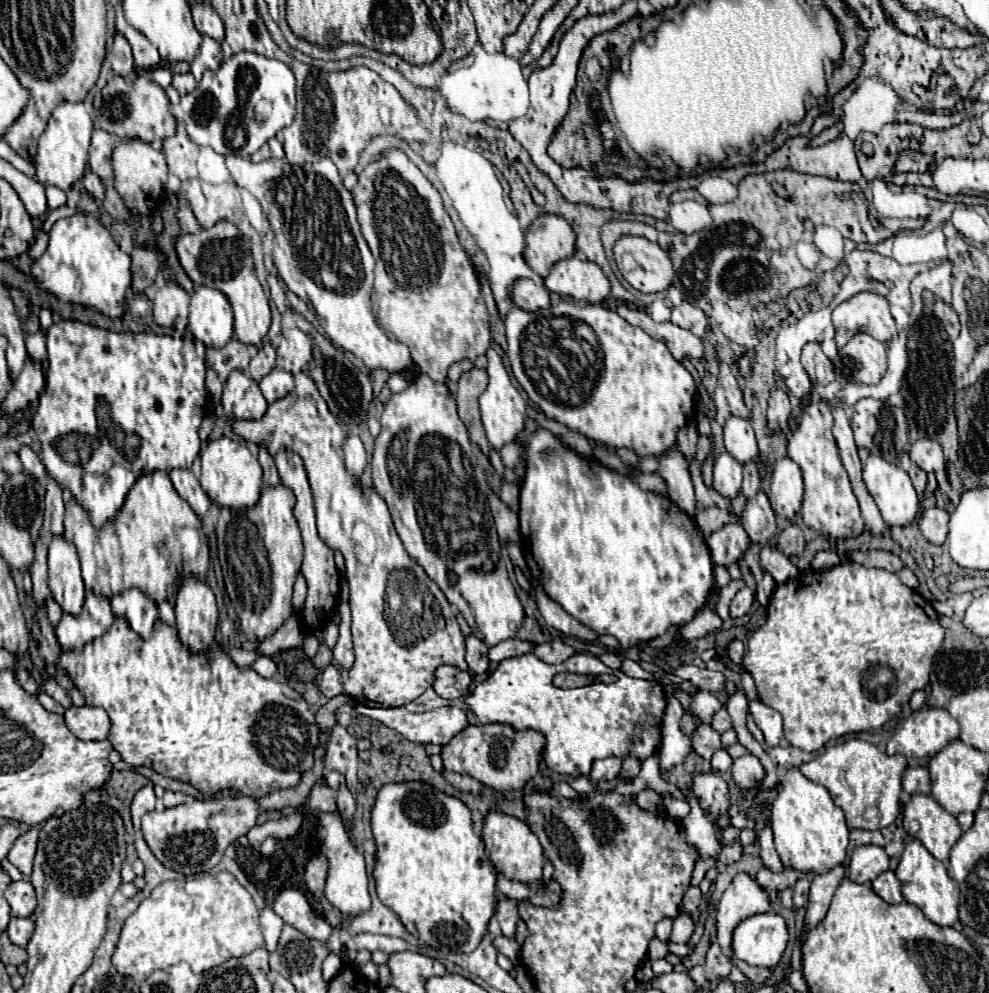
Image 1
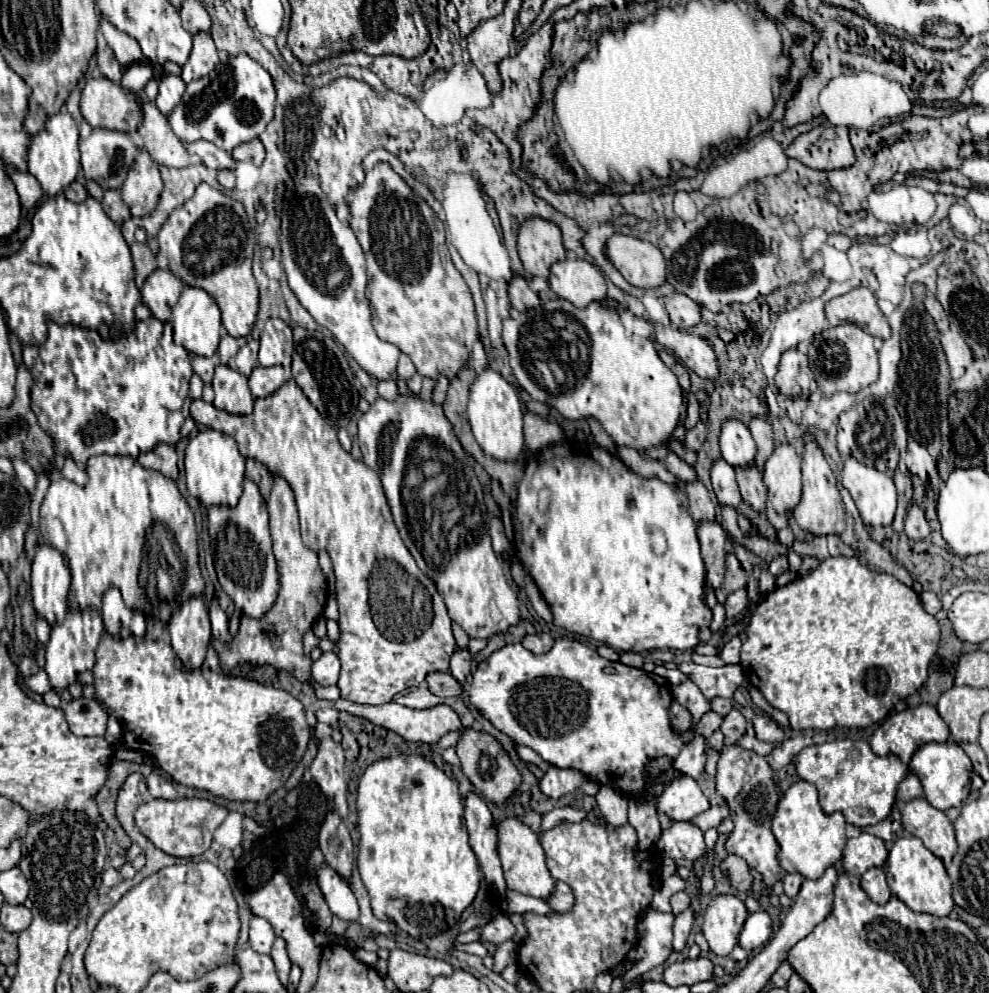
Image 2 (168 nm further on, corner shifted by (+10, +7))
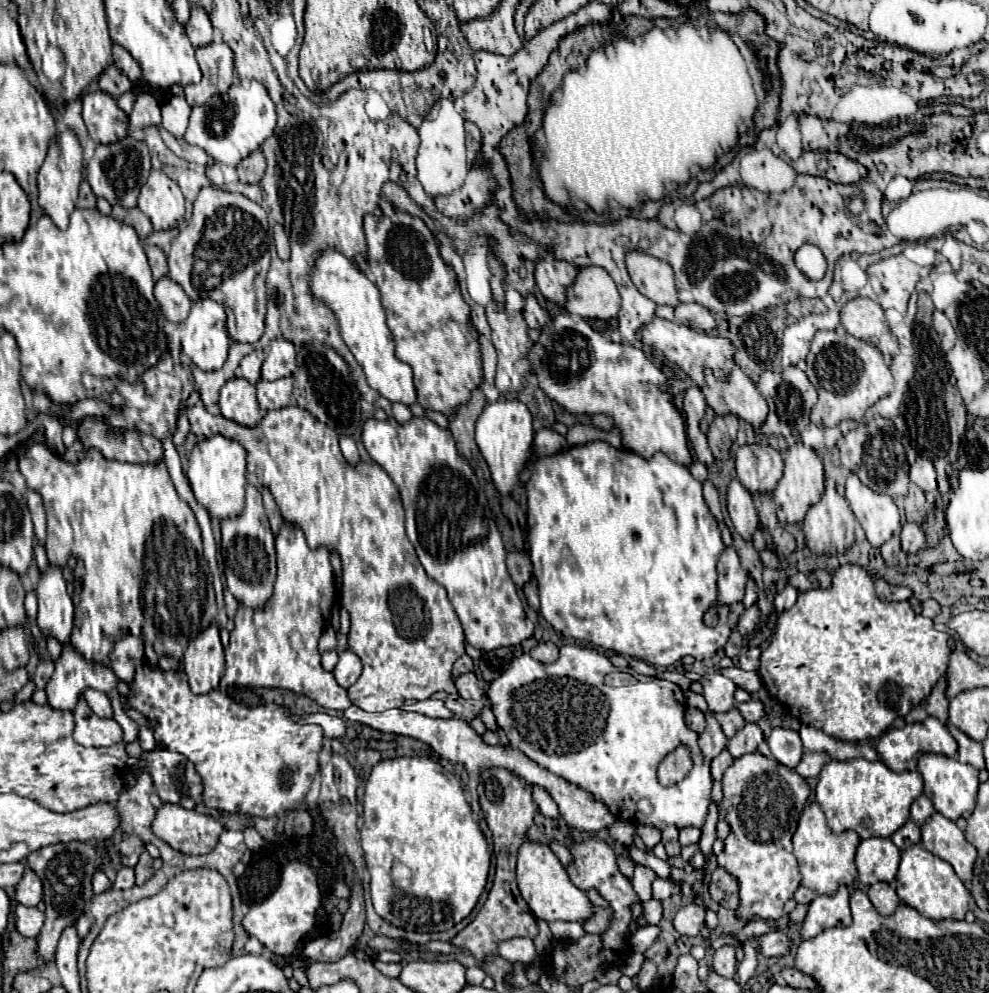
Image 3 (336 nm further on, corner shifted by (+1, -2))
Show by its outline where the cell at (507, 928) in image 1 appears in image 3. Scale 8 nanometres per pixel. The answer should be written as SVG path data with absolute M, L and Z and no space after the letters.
M516 937L516 939L506 939L498 943L496 955L504 957L510 963L532 963L534 959L538 959L538 951L532 939L528 937Z

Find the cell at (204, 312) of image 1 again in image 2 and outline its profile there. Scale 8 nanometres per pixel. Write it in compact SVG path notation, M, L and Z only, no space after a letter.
M193 286L183 288L183 294L173 308L171 326L173 326L175 344L181 344L191 354L199 354L199 356L207 356L207 358L211 354L215 354L215 350L219 346L221 314L219 314L219 306L215 304L215 300L205 290L199 290L199 288L193 288Z

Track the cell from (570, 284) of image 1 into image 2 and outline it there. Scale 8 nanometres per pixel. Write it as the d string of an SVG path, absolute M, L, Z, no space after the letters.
M581 258L555 262L551 266L549 286L559 298L577 308L585 308L591 302L601 302L607 296L605 278L599 268Z

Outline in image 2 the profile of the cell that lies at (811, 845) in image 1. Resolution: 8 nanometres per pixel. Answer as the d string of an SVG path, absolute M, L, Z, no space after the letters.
M803 780L791 784L787 792L781 796L773 818L773 834L781 846L779 852L781 868L791 874L801 874L809 880L821 878L827 866L833 866L841 860L843 846L847 842L845 826L847 824L843 814L831 814L831 816L823 814L815 786Z

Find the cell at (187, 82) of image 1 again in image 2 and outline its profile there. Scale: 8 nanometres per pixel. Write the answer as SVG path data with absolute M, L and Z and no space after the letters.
M163 76L159 84L159 94L155 98L155 106L163 116L169 116L173 108L181 102L185 90L185 82L179 76Z

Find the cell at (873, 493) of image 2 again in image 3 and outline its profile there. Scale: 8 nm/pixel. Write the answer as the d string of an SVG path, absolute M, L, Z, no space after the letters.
M858 475L848 477L844 497L866 531L866 539L874 547L884 545L892 533L900 529L900 509L894 499L890 495L872 491L868 485L860 483Z

